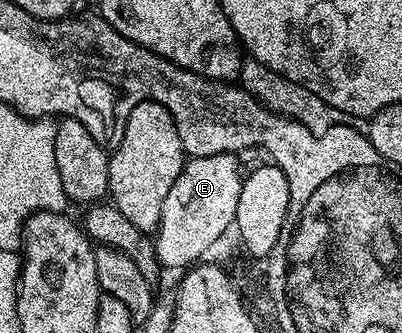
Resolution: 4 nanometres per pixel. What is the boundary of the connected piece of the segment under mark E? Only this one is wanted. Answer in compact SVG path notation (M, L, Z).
M230 152L217 156L188 157L183 170L173 180L169 196L165 196L165 208L161 208L158 230L154 231L155 255L160 267L186 271L196 265L206 250L219 242L219 237L232 229L237 200L241 197L244 175L239 174L239 162Z

